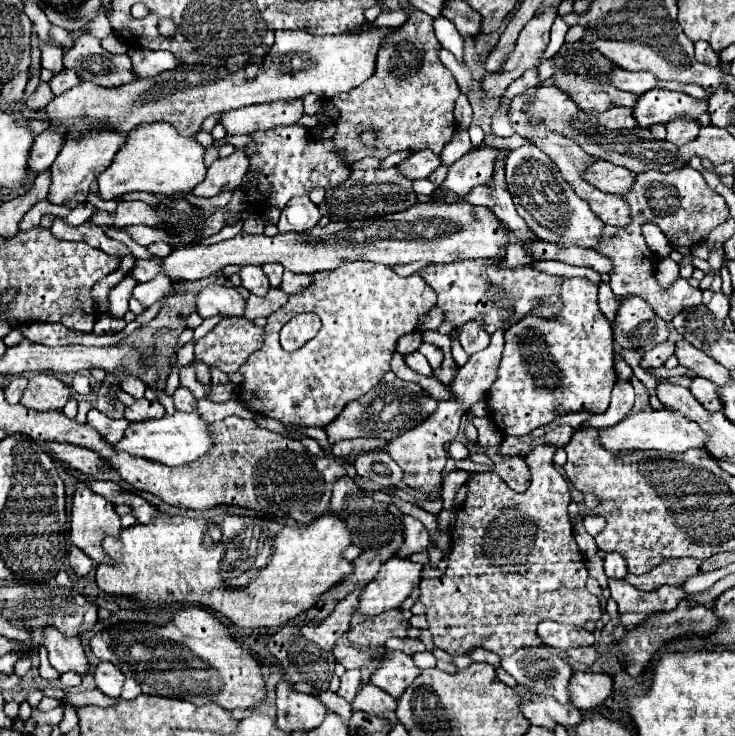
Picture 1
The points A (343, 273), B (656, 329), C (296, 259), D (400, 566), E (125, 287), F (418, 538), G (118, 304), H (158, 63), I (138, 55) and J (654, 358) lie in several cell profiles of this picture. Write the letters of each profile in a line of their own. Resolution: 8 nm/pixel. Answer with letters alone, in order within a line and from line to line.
A
B
C
D
E G
F
H I
J

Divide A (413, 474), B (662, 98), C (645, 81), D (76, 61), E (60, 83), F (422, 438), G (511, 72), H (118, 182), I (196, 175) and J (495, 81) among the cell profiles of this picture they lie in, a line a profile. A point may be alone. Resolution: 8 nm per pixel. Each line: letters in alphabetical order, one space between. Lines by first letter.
A F
B
C
D
E
G J
H I

